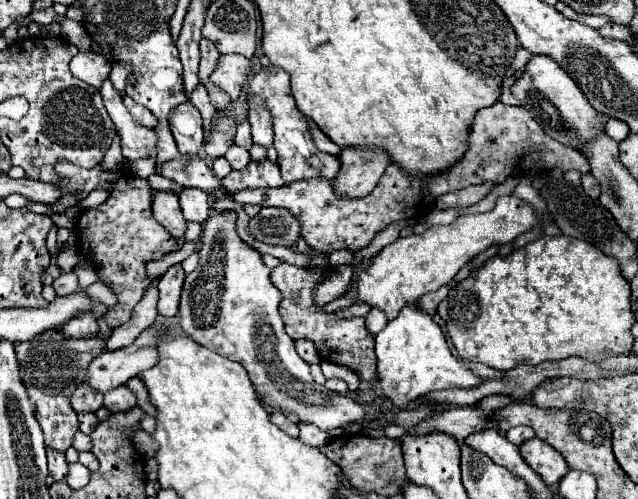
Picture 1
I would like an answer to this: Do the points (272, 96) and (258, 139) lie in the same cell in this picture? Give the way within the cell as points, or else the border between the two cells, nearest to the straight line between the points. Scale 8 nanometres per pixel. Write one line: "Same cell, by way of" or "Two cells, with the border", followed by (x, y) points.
Two cells, with the border (250, 103), (253, 102), (253, 99), (260, 99), (264, 103), (264, 108), (269, 110), (274, 131), (274, 146)

